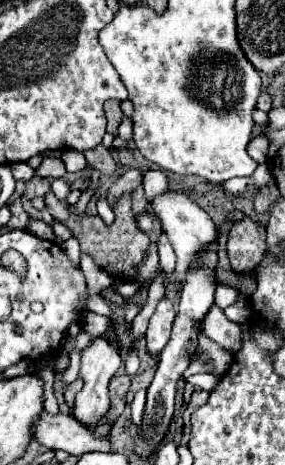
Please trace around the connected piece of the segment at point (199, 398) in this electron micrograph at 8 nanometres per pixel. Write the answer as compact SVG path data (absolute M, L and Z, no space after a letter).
M194 391L192 393L191 399L186 405L186 411L184 411L184 415L182 415L182 419L184 419L184 429L182 429L182 439L180 439L180 445L188 445L188 439L190 439L190 415L198 409L198 407L202 407L206 401L208 401L209 393L206 391Z

